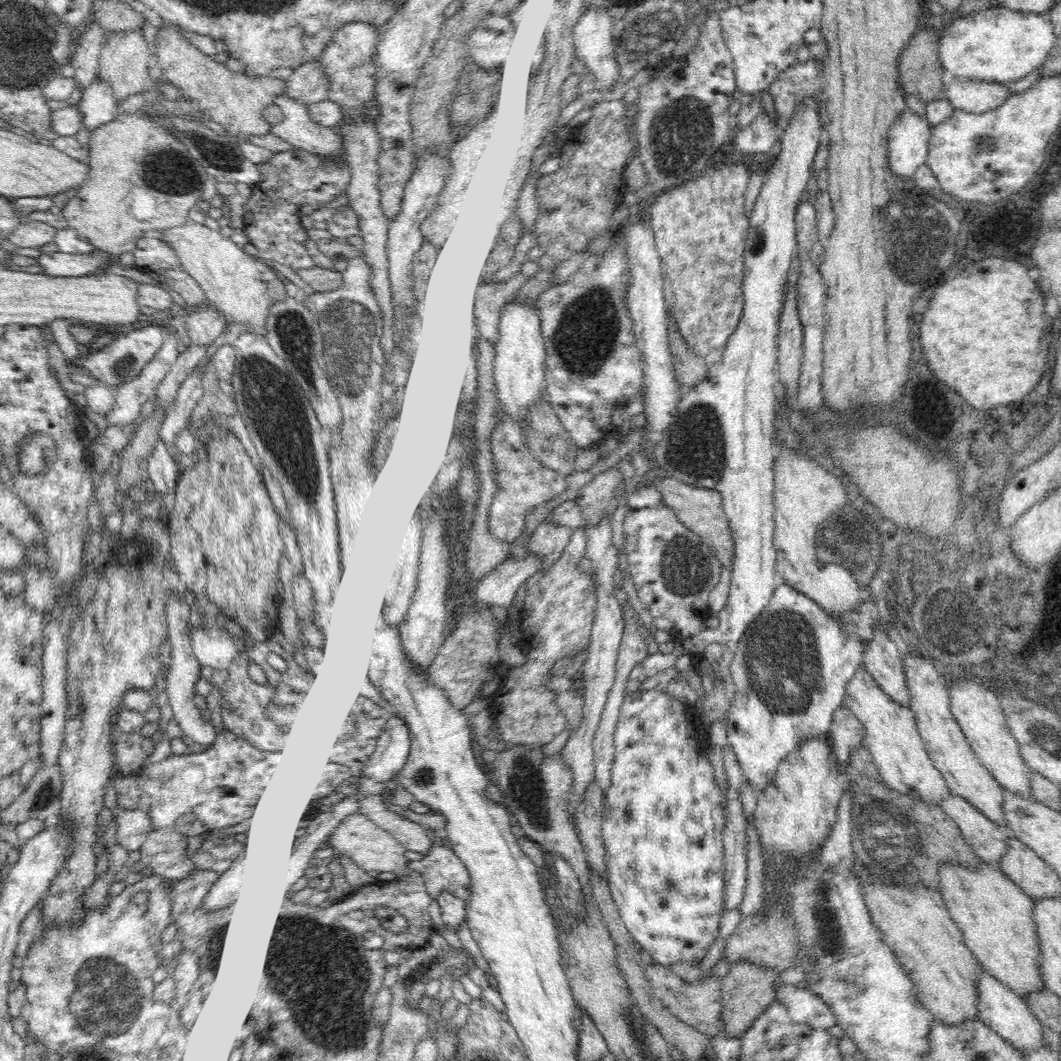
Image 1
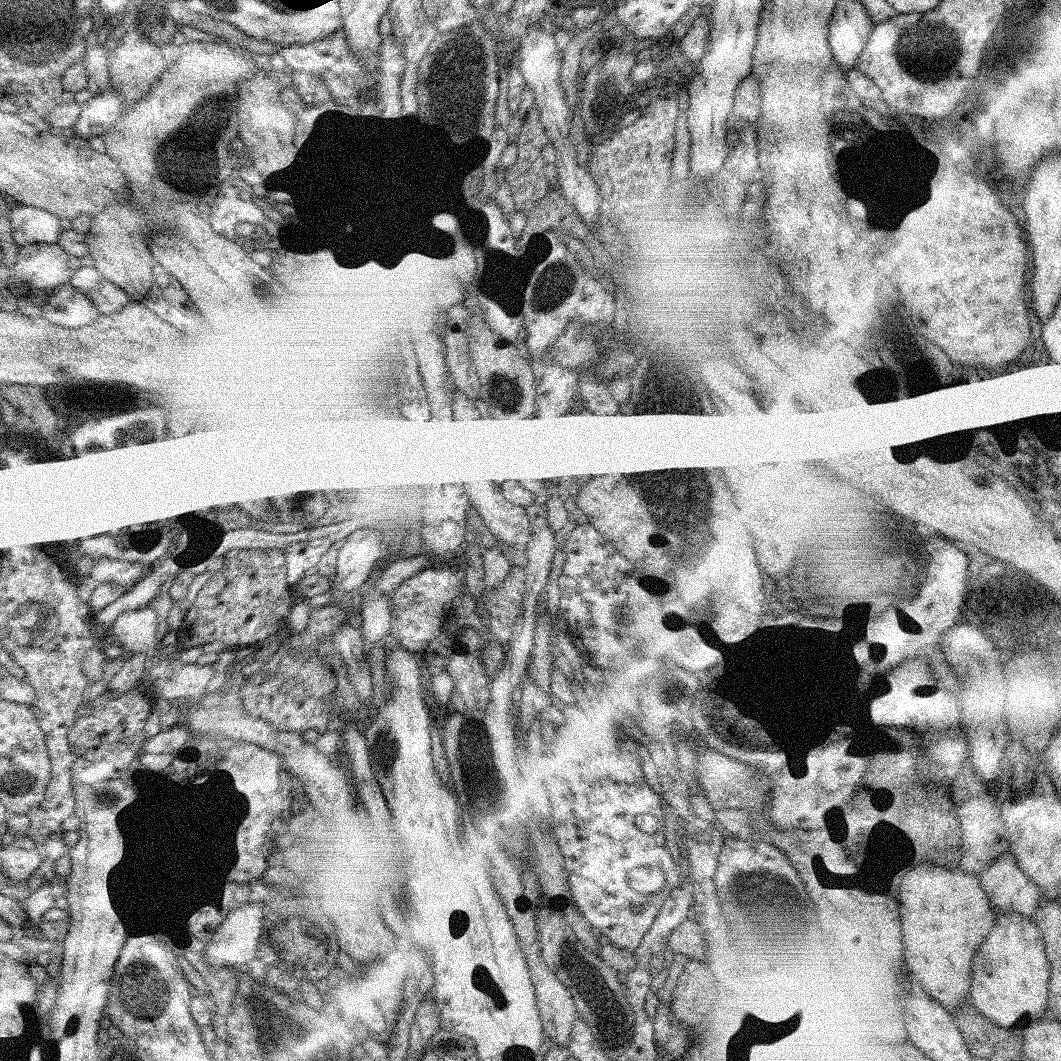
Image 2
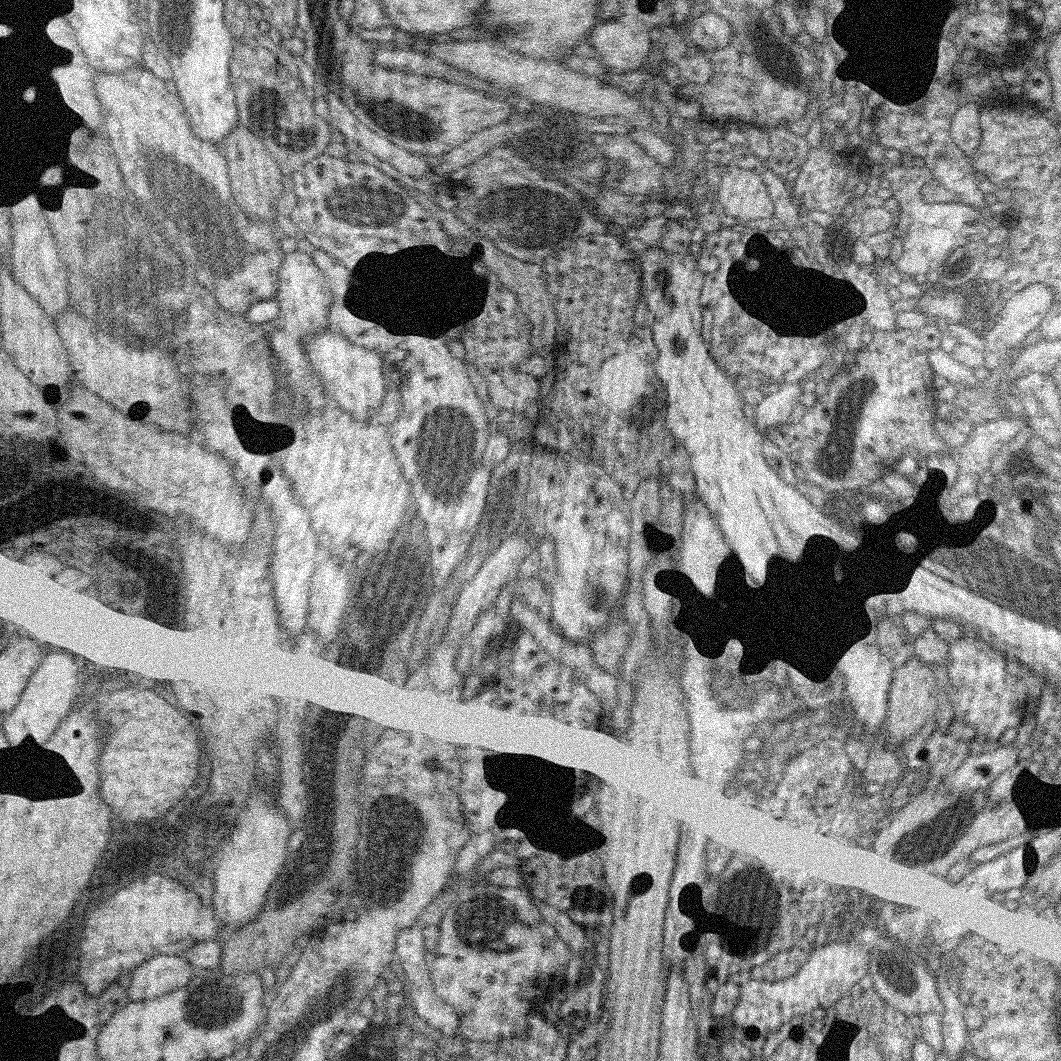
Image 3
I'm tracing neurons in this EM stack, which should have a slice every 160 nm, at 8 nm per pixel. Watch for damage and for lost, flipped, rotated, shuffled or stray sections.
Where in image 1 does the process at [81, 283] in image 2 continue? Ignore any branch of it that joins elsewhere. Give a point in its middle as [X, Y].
[71, 245]

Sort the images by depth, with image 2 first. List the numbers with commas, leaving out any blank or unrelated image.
2, 1, 3

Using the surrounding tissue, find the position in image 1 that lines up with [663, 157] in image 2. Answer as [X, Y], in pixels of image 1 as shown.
[731, 221]

